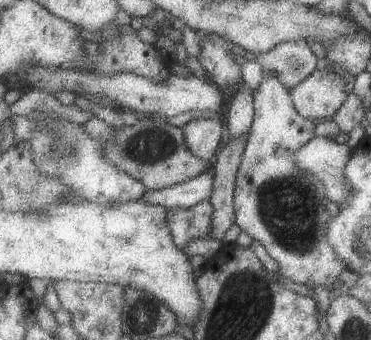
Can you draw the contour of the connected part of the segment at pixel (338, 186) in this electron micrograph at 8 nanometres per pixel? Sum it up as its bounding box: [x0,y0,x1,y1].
[294,136,351,204]

